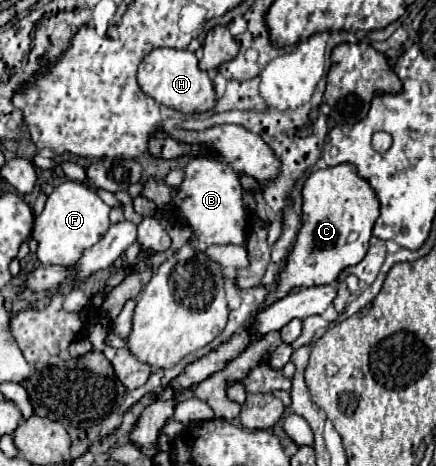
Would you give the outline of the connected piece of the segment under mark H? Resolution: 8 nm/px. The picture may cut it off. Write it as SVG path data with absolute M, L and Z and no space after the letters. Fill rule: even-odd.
M154 49L138 69L138 85L156 103L184 113L206 113L216 105L214 85L206 71L200 71L198 57L192 51Z

